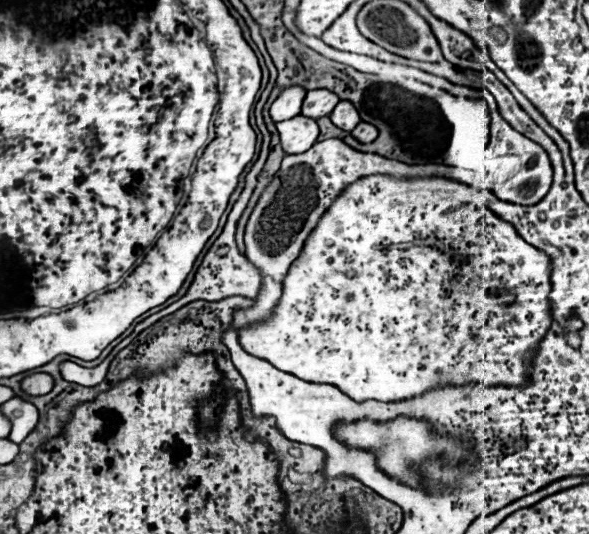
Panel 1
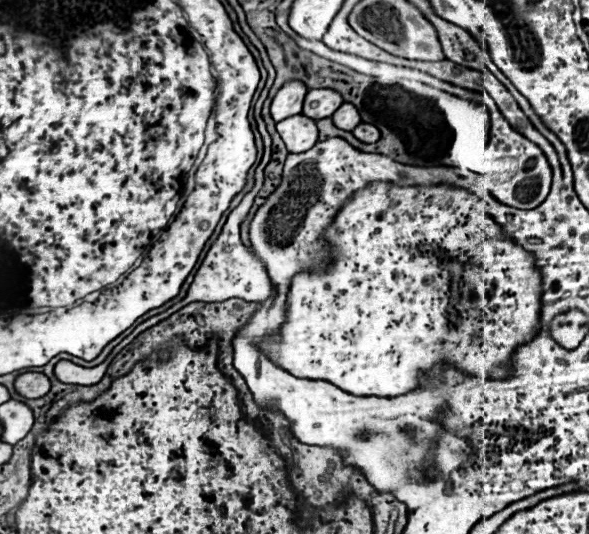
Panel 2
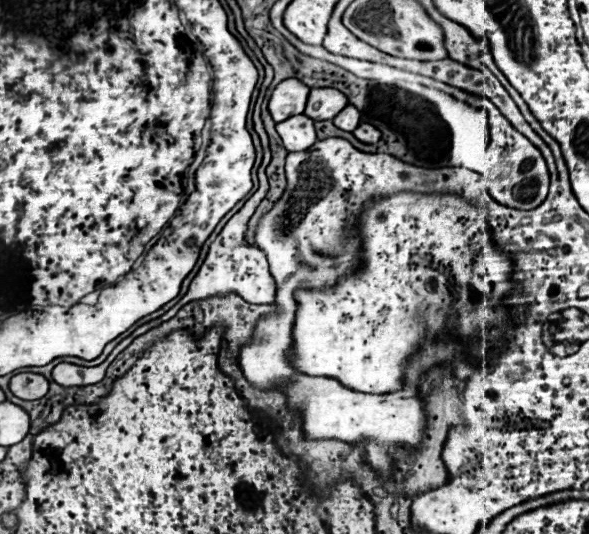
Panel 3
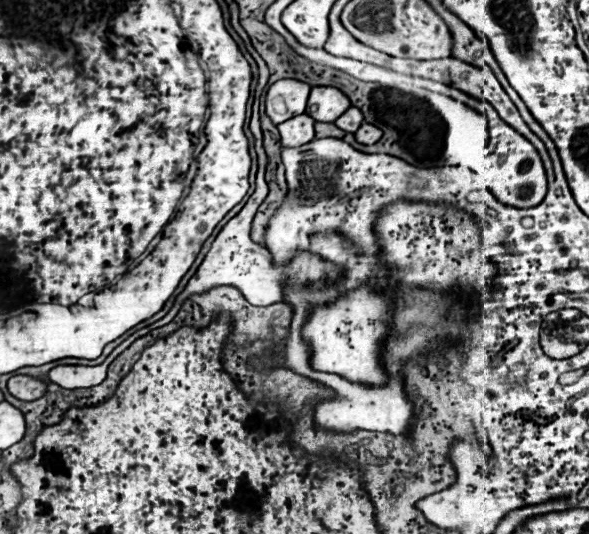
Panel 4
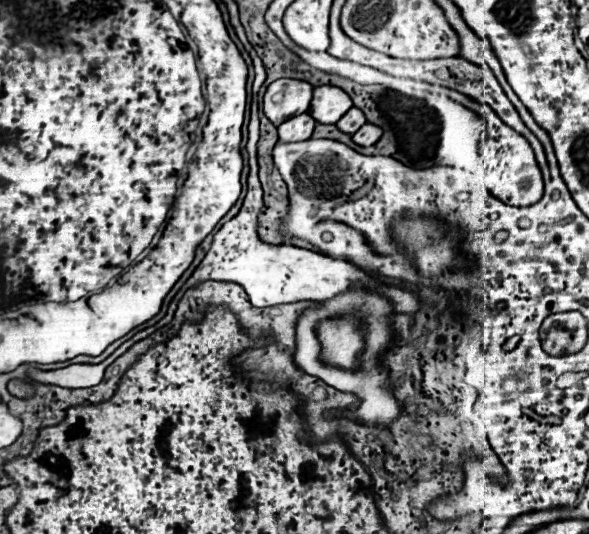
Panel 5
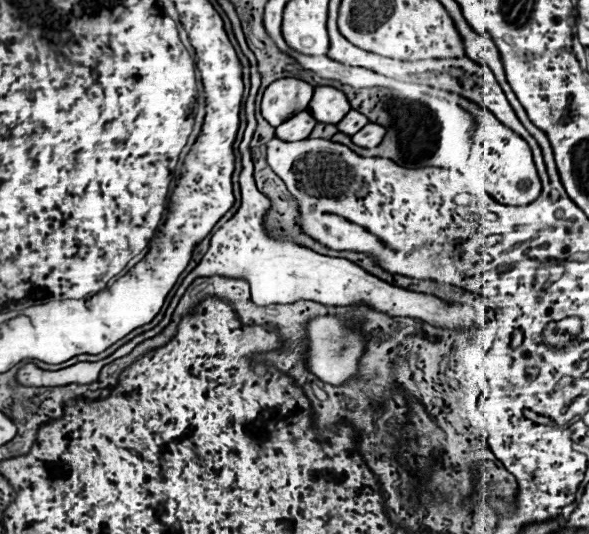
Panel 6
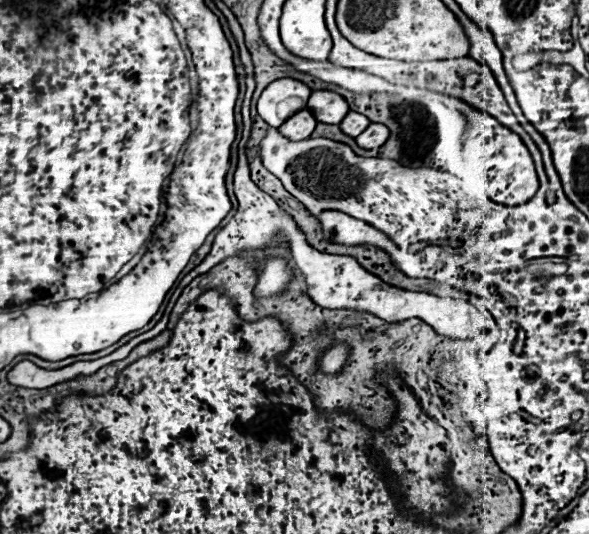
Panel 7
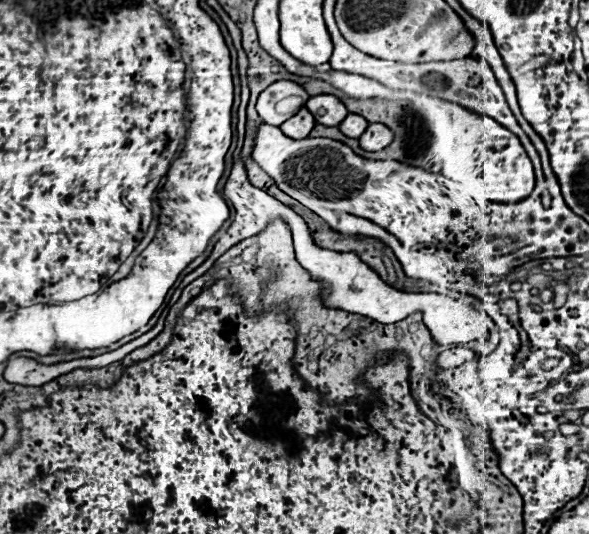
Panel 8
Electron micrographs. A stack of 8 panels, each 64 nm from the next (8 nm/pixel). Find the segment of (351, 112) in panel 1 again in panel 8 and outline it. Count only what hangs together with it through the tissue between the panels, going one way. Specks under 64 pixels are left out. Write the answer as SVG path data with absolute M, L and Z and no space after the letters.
M348 114L346 120L342 120L342 124L338 128L348 138L360 138L362 132L368 128L368 120L362 120L362 116L358 116L358 114Z

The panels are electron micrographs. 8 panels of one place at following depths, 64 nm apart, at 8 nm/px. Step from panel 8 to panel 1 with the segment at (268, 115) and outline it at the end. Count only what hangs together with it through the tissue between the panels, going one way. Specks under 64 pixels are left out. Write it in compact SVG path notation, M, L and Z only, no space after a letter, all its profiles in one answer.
M298 86L282 90L282 94L276 98L276 102L270 108L272 120L274 122L284 122L284 120L290 120L290 118L298 116L304 96L306 96L306 90L302 90Z

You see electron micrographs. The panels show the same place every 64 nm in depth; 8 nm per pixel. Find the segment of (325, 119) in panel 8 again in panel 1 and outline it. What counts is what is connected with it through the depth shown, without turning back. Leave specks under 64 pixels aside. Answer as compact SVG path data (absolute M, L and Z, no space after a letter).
M314 90L314 92L308 92L306 98L304 98L304 104L302 104L302 116L308 116L308 118L322 118L322 116L328 116L336 104L340 102L338 96L334 96L334 92L326 92L326 90Z

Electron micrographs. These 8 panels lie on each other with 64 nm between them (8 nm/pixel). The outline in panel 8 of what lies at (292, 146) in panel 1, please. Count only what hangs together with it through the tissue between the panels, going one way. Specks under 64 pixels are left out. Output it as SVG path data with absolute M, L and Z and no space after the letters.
M302 108L296 116L292 116L290 120L286 120L280 130L288 136L288 138L294 138L294 140L302 140L302 138L308 138L308 134L312 132L312 128L316 126L316 120L314 116L310 116L310 112L306 108Z

